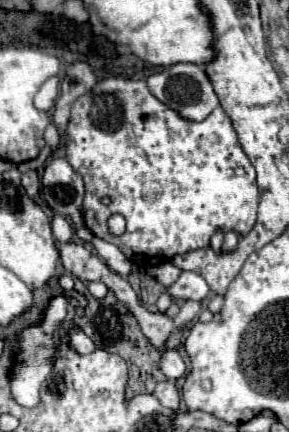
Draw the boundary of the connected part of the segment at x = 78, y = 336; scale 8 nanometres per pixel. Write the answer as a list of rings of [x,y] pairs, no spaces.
[[[69,330],[69,346],[79,352],[79,354],[91,354],[95,350],[93,341],[89,336],[85,336],[83,330]]]

